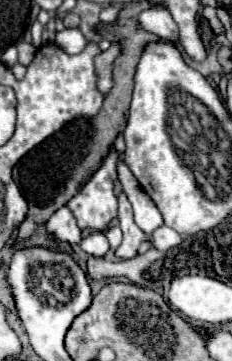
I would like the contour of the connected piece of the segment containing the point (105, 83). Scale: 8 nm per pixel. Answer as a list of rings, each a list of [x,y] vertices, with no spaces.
[[[111,44],[109,50],[105,50],[99,56],[95,56],[95,68],[97,68],[97,74],[99,74],[99,90],[103,94],[107,94],[109,88],[113,86],[111,70],[113,70],[113,60],[117,58],[117,54],[119,54],[119,46]]]

